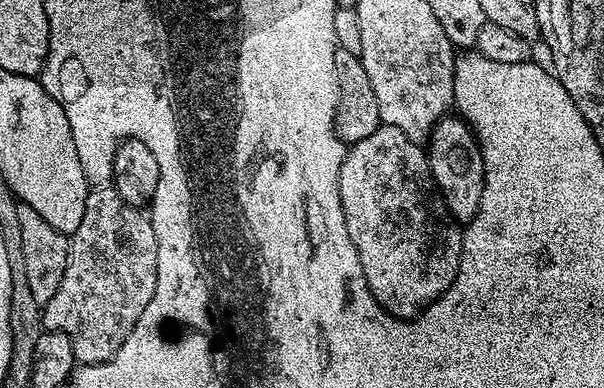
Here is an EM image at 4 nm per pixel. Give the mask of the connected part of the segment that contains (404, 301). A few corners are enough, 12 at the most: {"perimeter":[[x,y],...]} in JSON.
{"perimeter":[[381,123],[338,191],[374,299],[424,312],[461,226],[427,152]]}

